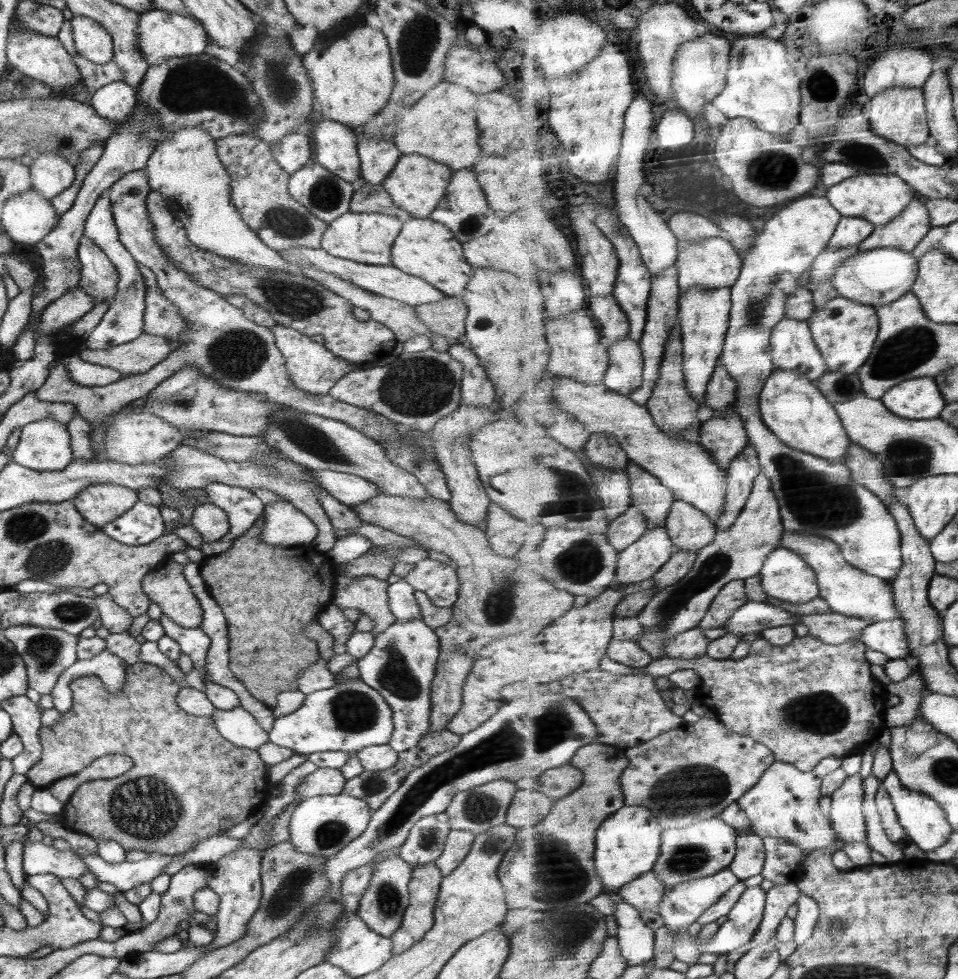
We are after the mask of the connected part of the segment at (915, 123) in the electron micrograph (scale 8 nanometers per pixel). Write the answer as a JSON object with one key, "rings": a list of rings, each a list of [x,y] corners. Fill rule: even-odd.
{"rings":[[[891,86],[870,98],[867,112],[874,122],[874,130],[883,137],[907,147],[926,145],[931,134],[926,93],[923,88]]]}

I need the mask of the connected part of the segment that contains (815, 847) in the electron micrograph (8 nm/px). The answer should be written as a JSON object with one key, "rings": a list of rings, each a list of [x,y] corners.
{"rings":[[[844,756],[825,758],[814,770],[800,770],[794,763],[776,761],[766,772],[761,781],[745,797],[739,800],[740,806],[753,823],[753,832],[764,839],[766,837],[786,838],[802,847],[810,856],[814,851],[830,849],[836,845],[838,832],[833,828],[830,818],[822,812],[823,785],[825,778],[844,764]]]}

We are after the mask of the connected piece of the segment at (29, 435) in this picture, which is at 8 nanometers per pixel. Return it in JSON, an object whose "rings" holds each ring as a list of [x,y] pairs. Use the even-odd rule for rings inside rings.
{"rings":[[[54,418],[26,423],[11,456],[16,464],[36,472],[64,470],[74,459],[66,425]]]}

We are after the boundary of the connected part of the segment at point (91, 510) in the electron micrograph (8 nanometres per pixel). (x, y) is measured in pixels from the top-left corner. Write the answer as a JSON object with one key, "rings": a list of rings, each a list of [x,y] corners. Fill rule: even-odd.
{"rings":[[[100,483],[81,490],[71,501],[86,522],[101,528],[128,512],[139,498],[130,488]]]}

